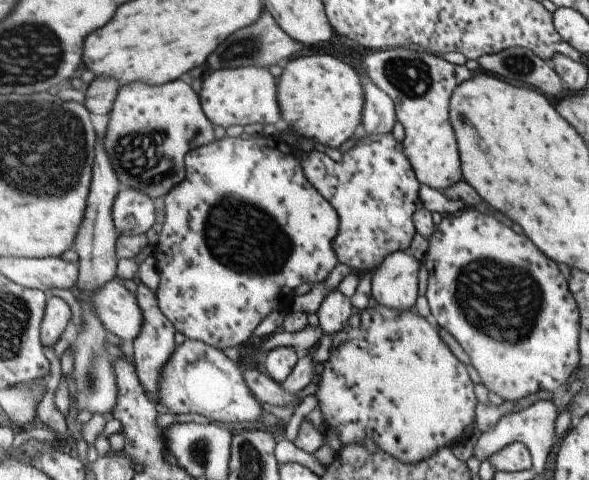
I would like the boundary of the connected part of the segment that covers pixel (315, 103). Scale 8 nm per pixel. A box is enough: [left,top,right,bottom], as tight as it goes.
[275,54,363,149]

